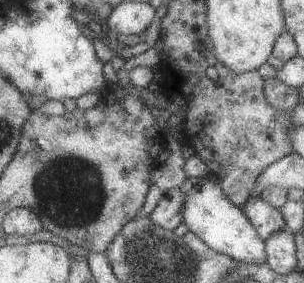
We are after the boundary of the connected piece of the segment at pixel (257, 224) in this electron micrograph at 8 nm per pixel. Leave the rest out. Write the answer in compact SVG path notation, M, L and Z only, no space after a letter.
M259 196L247 199L242 209L244 216L262 241L266 241L272 233L287 229L282 215L274 207L268 206L268 203L262 201Z

